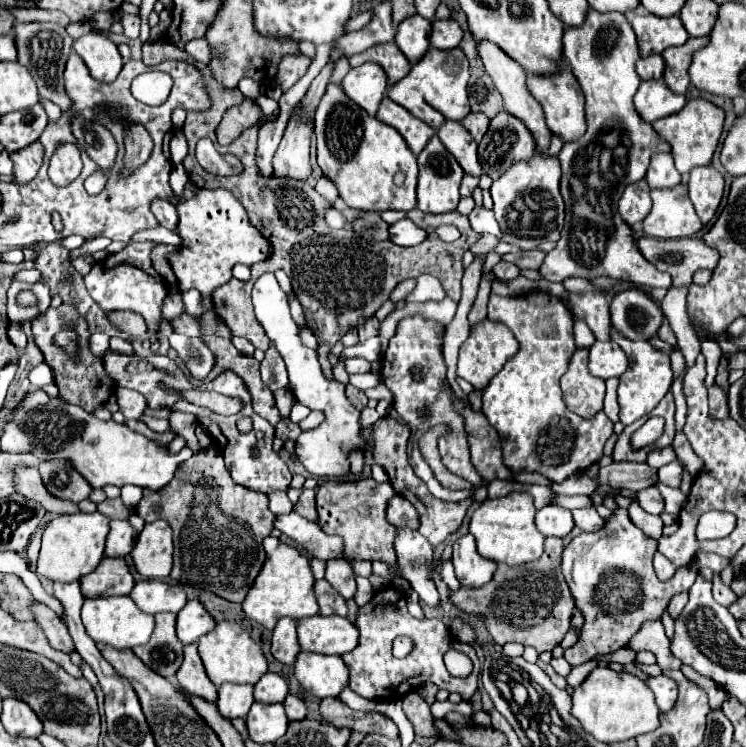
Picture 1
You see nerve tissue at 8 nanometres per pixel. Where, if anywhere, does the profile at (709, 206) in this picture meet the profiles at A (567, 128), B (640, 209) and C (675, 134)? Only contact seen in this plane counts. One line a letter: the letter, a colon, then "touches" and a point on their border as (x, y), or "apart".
A: apart
B: apart
C: touches (695, 167)

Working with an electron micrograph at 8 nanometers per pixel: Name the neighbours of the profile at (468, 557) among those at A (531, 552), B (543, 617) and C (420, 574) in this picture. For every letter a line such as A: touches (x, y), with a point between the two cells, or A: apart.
A: touches (478, 550)
B: touches (485, 583)
C: apart

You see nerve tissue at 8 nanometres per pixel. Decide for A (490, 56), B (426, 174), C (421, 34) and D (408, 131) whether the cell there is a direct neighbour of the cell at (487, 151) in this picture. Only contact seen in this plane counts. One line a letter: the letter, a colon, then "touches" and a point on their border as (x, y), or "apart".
A: touches (524, 125)
B: apart
C: apart
D: apart

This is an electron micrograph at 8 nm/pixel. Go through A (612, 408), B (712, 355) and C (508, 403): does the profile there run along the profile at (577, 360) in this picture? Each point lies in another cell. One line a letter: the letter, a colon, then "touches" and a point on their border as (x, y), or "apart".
A: touches (605, 395)
B: apart
C: touches (562, 396)

